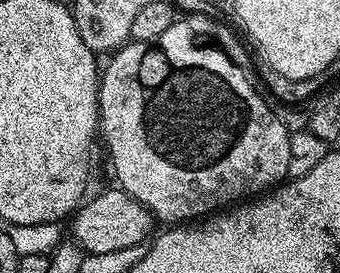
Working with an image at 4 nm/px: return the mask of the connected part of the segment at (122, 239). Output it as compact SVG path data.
M120 187L113 188L96 194L94 198L91 196L79 205L69 222L70 229L74 232L74 244L86 253L108 255L108 251L124 251L124 247L142 245L151 236L150 228L155 228L156 222L152 214L139 201L132 199L132 195L125 193Z

